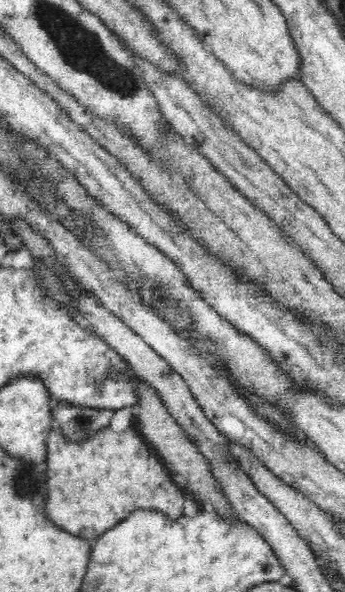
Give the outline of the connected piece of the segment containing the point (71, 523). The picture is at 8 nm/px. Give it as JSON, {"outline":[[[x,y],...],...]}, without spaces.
{"outline":[[[55,426],[46,441],[50,477],[50,517],[68,533],[96,539],[135,509],[157,509],[171,519],[183,515],[186,491],[172,477],[158,450],[135,426],[116,432],[106,426],[76,441]]]}

